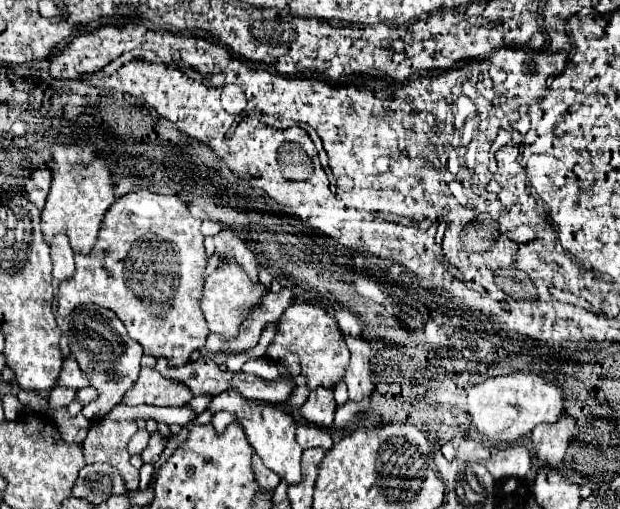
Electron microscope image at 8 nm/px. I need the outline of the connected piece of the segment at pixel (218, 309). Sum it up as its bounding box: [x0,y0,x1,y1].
[200,260,264,336]

